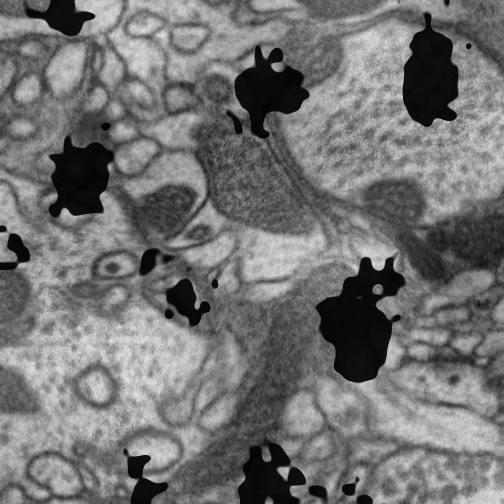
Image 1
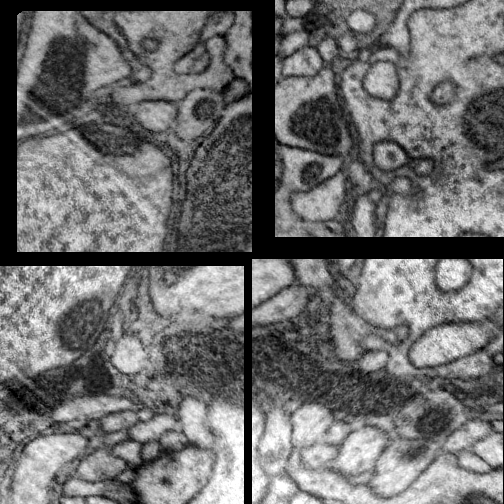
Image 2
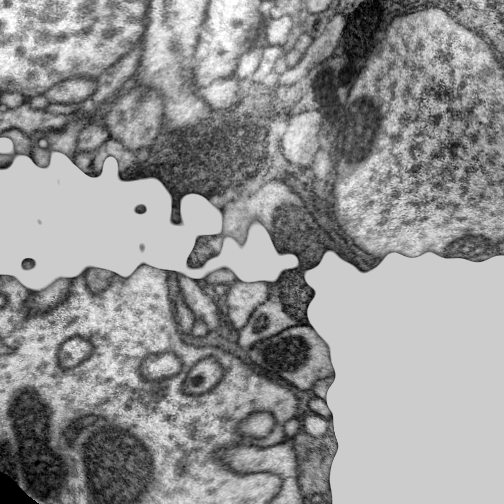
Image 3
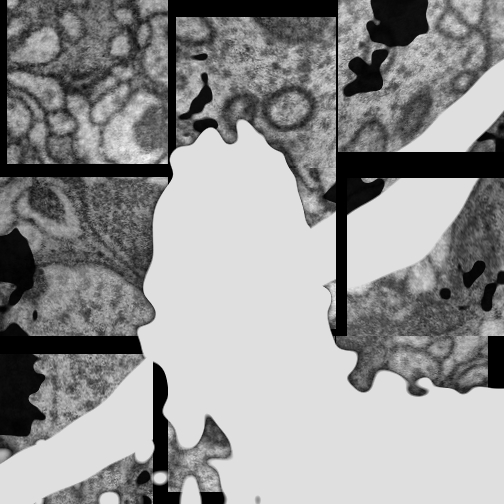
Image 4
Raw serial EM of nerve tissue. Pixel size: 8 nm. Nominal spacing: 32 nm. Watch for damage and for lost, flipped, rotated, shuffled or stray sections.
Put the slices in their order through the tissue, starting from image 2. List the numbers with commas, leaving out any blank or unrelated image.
2, 1, 3, 4

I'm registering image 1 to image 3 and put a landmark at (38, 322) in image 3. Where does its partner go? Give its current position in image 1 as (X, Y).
(114, 445)

